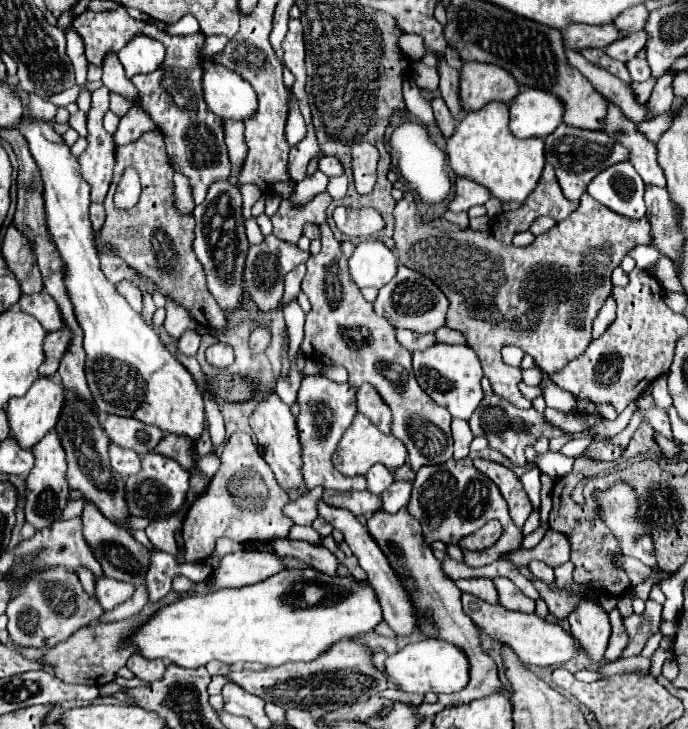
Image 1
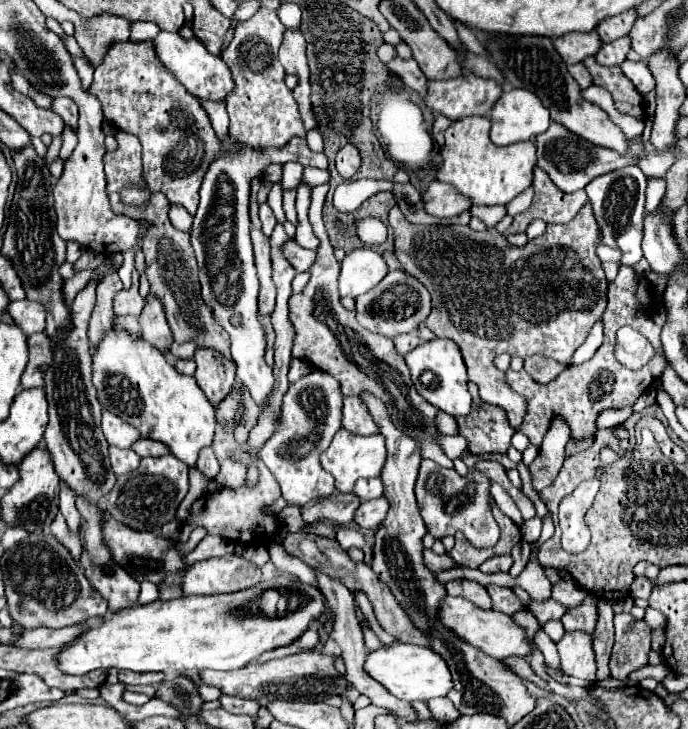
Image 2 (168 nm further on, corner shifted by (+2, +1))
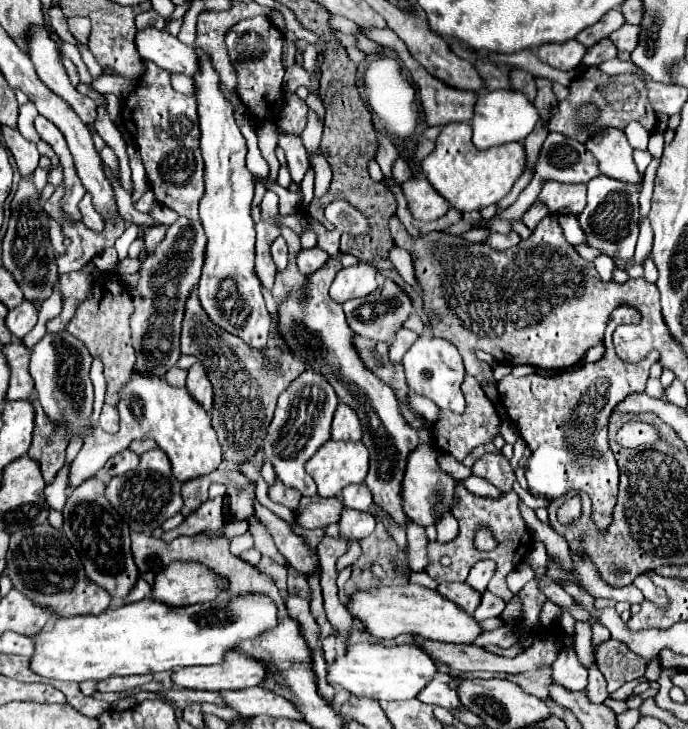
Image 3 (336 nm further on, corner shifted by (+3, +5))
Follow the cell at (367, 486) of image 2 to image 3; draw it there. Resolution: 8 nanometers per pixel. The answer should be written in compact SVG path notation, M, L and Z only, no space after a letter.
M351 484L341 494L341 502L343 502L343 508L351 508L351 510L357 510L357 512L367 512L373 504L373 496L371 496L371 492L365 484Z

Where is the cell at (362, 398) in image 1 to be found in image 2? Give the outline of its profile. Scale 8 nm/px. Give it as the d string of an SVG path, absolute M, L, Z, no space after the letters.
M348 396L344 398L344 420L342 428L356 432L356 434L376 434L378 426L374 424L374 418L370 412L366 412L366 404L362 404L360 396Z

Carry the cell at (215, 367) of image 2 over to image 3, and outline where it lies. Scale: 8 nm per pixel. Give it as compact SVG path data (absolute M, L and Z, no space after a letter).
M199 362L193 364L193 368L189 370L185 388L193 396L193 400L197 400L207 412L211 410L211 406L213 406L213 388L211 388L211 382L207 380L205 368Z

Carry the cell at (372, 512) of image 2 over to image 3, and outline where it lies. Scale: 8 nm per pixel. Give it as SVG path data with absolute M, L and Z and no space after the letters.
M343 510L339 520L339 540L363 540L375 530L375 518L369 512Z

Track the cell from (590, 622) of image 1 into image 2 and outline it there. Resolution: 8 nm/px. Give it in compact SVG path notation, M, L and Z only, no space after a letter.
M572 630L566 632L564 638L556 644L564 674L584 678L588 682L596 680L596 656L590 640L592 640L590 632Z

